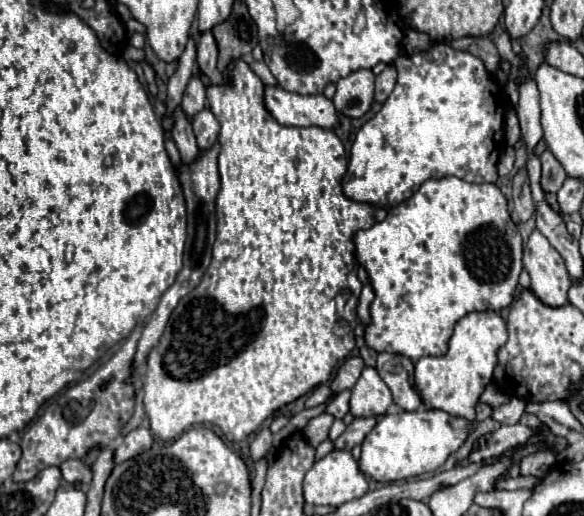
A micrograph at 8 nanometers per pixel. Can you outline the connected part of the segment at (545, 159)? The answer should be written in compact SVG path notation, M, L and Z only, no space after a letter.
M545 150L541 154L541 164L543 164L543 176L541 176L541 186L545 192L557 192L561 188L561 184L567 178L565 168L561 166L561 162L553 156L551 150Z

